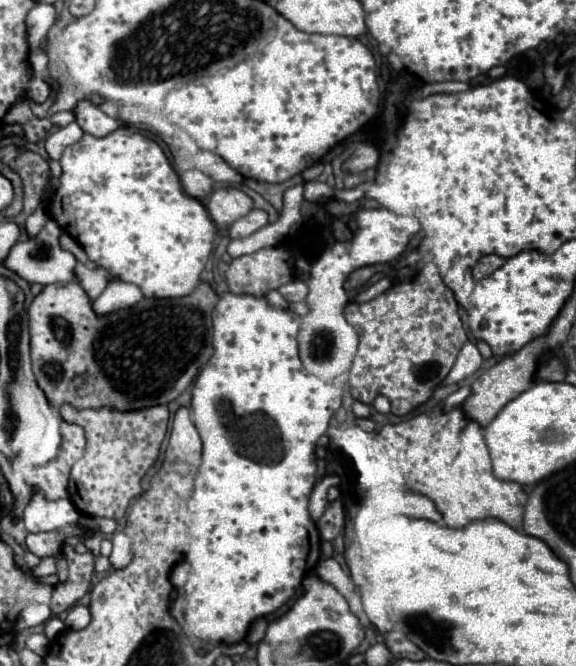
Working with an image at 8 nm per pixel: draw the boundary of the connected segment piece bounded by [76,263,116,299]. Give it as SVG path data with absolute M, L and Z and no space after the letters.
M78 263L78 267L76 267L76 281L86 289L90 299L96 299L106 289L106 285L110 281L116 281L116 277L110 275L110 271L106 271L104 267L88 269L86 265Z

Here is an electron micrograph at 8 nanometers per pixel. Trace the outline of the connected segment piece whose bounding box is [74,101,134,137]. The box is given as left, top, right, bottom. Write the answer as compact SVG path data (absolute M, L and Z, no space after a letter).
M80 101L74 109L76 113L76 123L82 127L84 133L90 133L94 137L106 137L110 133L114 133L116 129L122 129L122 127L134 127L132 123L126 123L126 121L118 121L118 119L112 119L108 117L106 113L102 113L94 103L90 101Z

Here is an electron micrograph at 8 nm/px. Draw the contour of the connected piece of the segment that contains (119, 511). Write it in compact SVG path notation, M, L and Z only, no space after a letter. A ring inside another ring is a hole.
M62 405L60 415L64 421L80 425L86 433L84 455L74 463L70 473L78 491L76 507L84 515L110 517L114 521L122 519L130 499L142 493L140 481L158 457L168 427L168 407L156 405L142 411L120 413L108 407L78 411L70 405Z

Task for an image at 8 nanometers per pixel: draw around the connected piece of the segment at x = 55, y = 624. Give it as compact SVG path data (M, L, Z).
M52 617L52 619L48 619L46 625L44 625L44 635L46 635L48 639L54 639L62 629L64 629L64 623L62 623L58 617Z

